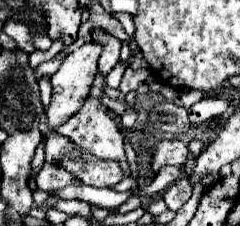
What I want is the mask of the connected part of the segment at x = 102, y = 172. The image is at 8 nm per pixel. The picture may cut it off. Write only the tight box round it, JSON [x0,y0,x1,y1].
[59,152,123,188]

